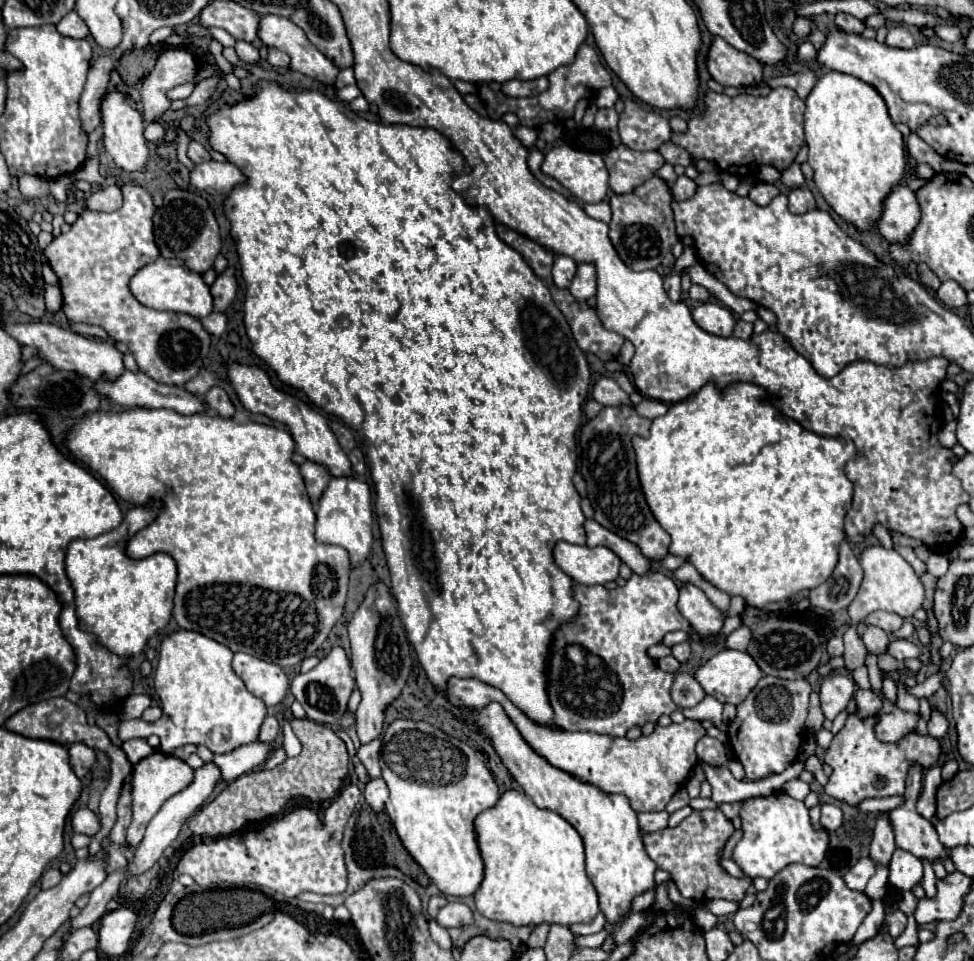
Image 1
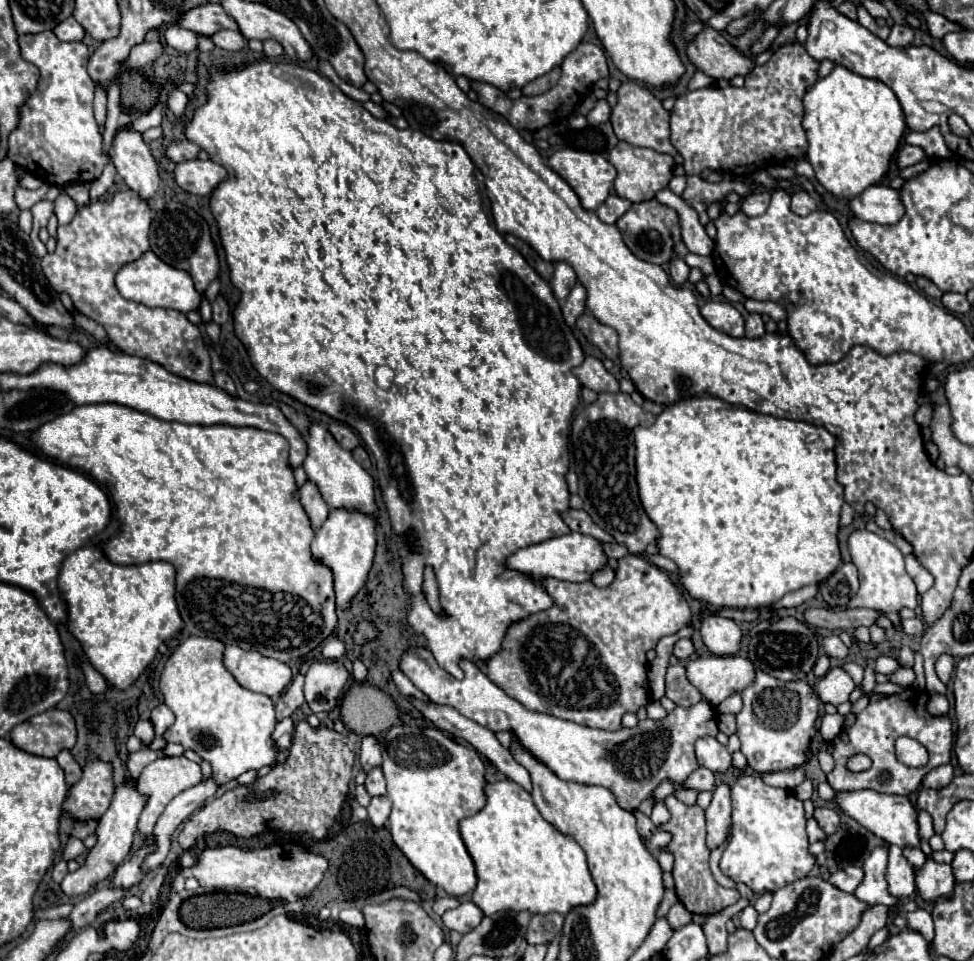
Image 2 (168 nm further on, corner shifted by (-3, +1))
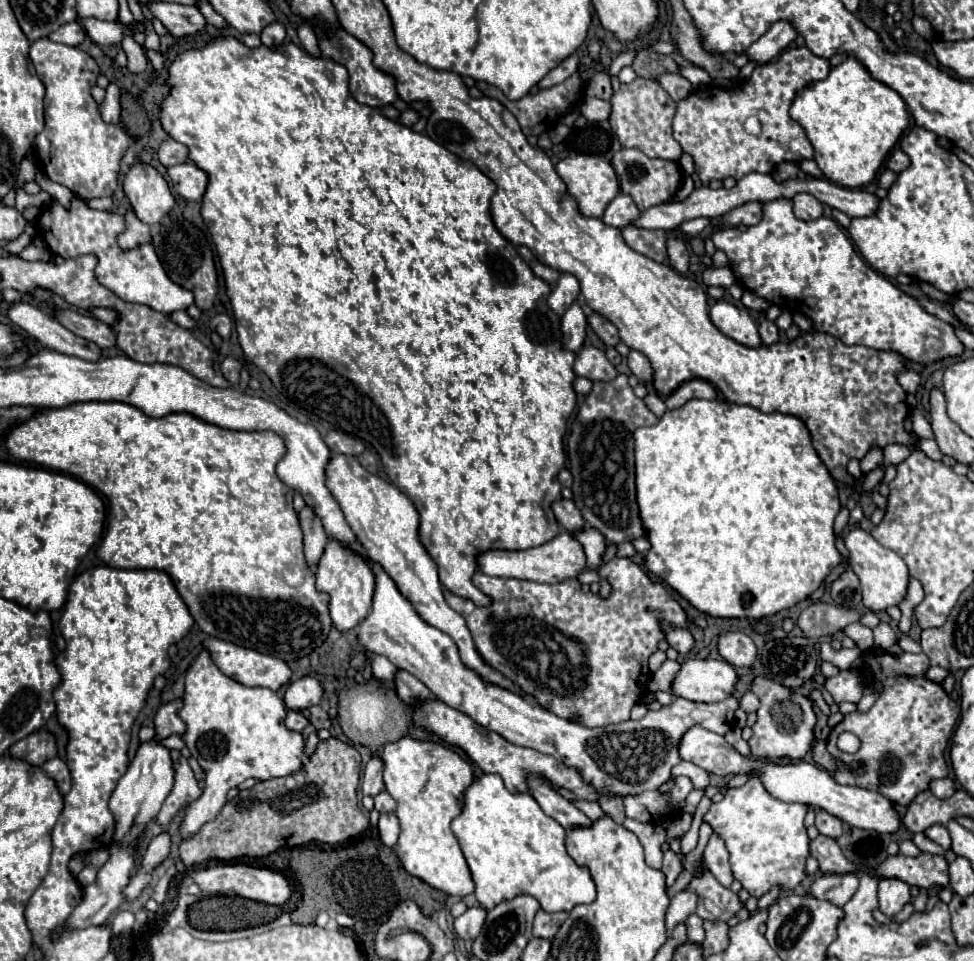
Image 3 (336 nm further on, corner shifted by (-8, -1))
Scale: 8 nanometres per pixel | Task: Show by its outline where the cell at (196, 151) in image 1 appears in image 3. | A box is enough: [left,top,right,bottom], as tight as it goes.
[158,139,188,167]

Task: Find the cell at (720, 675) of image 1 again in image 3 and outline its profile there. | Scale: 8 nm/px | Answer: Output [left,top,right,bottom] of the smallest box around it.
[674,659,738,701]

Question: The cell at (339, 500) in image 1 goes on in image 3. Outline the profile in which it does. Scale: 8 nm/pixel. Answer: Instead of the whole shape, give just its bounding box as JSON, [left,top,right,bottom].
[316,539,376,631]

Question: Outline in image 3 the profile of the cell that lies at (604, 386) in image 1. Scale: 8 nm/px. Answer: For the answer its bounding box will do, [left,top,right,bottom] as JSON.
[574,347,618,381]

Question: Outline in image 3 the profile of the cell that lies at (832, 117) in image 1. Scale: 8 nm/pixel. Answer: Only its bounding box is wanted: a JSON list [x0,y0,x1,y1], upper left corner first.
[790,57,910,189]

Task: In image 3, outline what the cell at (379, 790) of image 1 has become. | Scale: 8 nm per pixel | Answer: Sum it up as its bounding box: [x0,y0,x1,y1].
[378,813,400,847]

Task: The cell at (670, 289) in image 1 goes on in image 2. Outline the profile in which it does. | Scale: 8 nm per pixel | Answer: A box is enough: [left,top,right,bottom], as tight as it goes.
[669,257,689,285]

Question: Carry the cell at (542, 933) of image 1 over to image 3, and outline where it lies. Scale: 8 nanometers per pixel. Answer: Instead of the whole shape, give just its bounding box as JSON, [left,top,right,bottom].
[532,909,568,941]

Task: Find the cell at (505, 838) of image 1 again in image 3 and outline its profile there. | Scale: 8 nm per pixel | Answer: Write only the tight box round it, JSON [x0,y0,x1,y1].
[452,775,596,913]

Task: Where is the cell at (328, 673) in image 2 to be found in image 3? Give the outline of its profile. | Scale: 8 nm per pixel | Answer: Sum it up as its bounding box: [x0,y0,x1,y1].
[284,675,324,709]

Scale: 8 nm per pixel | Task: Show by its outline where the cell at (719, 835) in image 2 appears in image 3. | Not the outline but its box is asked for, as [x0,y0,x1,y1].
[704,833,734,887]

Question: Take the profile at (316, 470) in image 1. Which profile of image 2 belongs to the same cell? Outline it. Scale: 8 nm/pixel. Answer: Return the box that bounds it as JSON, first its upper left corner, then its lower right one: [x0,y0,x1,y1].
[299,481,329,529]

